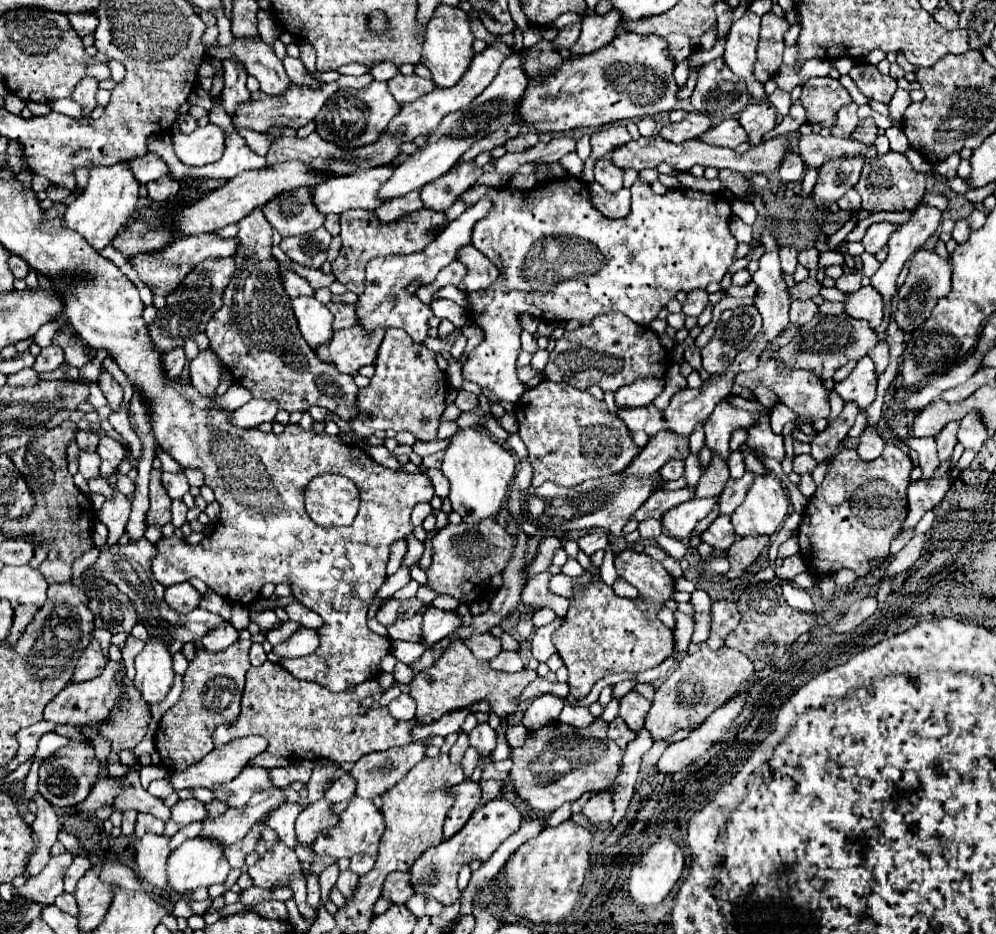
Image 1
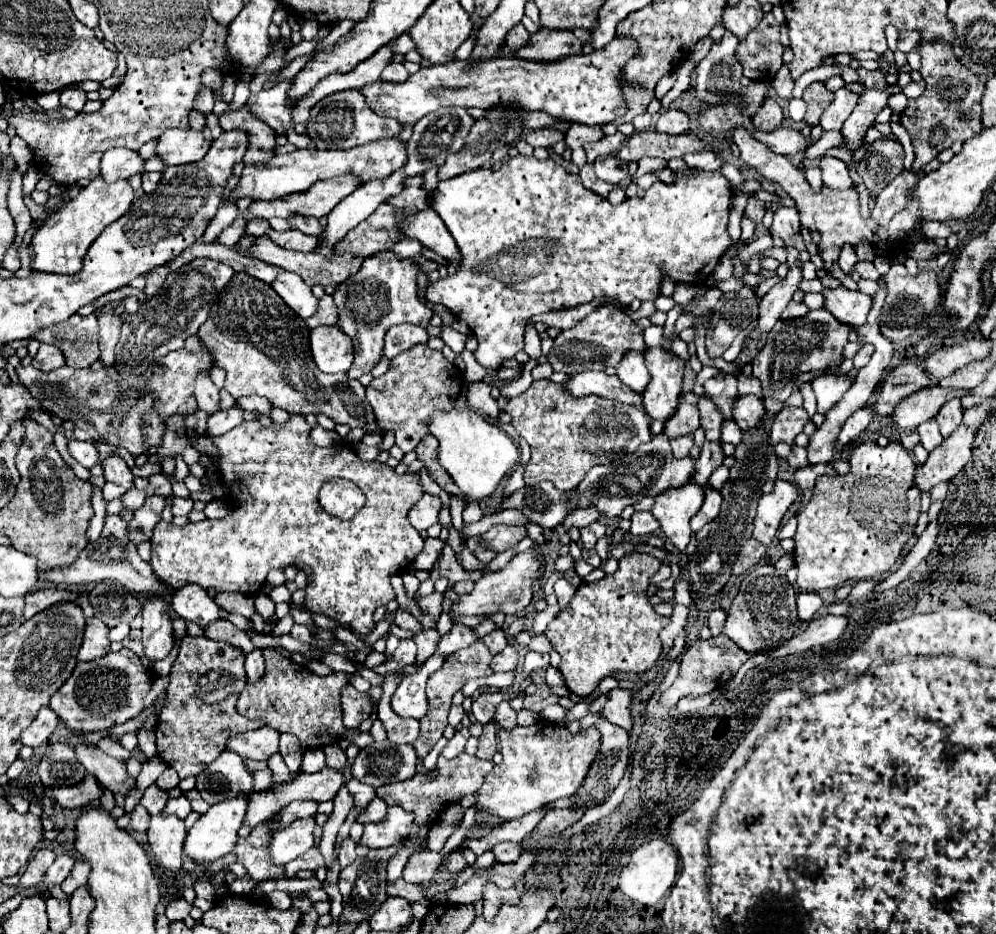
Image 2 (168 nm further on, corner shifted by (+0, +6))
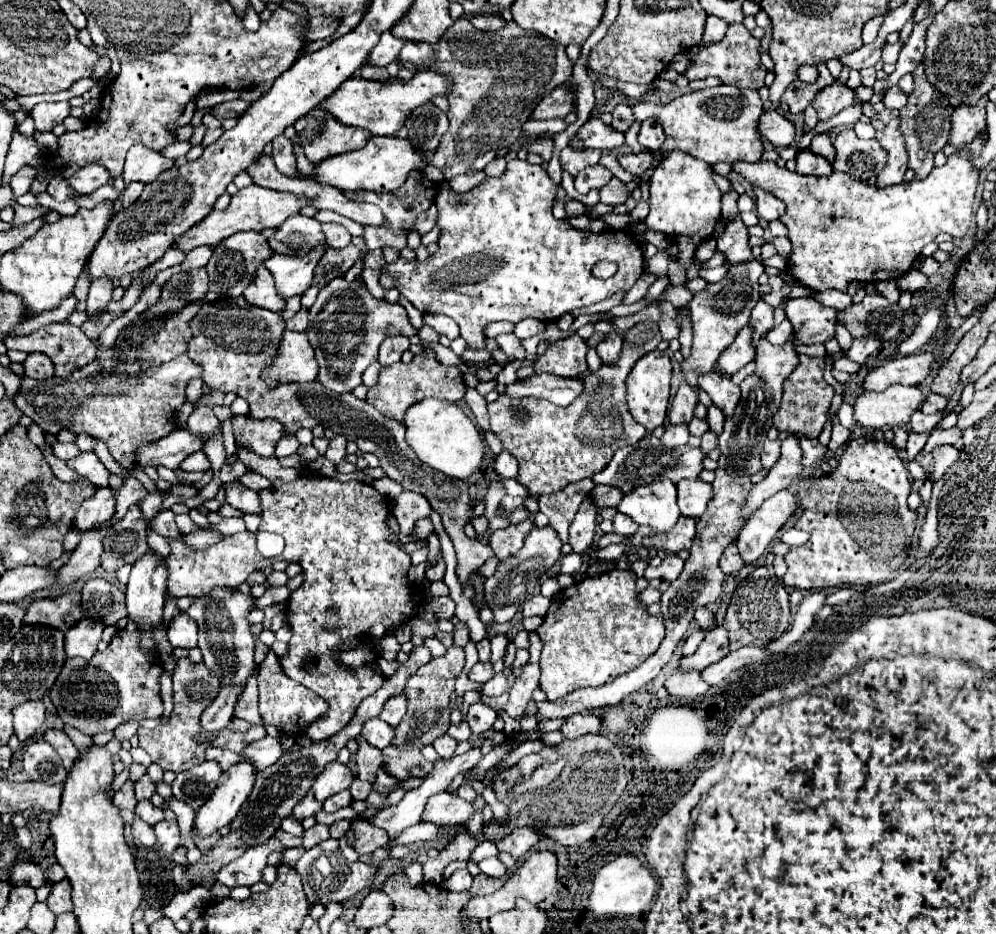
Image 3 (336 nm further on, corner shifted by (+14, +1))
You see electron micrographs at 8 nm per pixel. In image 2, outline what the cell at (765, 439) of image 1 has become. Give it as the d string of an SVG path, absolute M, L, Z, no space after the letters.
M740 395L736 403L736 411L734 411L734 421L738 423L742 431L766 427L768 419L766 419L766 409L762 399L754 395Z

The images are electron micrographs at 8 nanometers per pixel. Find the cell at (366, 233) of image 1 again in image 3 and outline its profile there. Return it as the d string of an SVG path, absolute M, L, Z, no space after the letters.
M328 222L328 224L322 224L322 232L326 236L326 242L332 246L332 248L344 248L350 244L352 236L350 232L342 226L342 224L336 224L336 222Z

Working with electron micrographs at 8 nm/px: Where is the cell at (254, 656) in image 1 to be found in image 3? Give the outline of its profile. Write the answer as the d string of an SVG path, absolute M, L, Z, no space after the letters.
M236 686L222 688L218 692L218 696L206 706L206 710L200 716L202 730L206 730L206 732L222 730L234 714L234 704L236 704L238 694L240 694L240 688L236 688Z

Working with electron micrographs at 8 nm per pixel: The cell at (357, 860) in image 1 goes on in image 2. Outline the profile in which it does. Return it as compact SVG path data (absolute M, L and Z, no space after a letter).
M388 807L388 815L384 821L370 823L364 827L360 845L366 845L368 849L396 845L402 839L402 835L410 831L412 821L414 821L414 815L402 811L402 807Z

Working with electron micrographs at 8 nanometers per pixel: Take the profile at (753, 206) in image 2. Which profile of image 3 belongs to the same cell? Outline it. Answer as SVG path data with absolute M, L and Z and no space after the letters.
M736 218L734 222L728 222L724 232L718 236L718 252L724 254L724 260L734 264L734 262L742 262L742 260L756 259L761 264L763 258L755 257L750 252L750 244L748 244L748 234L746 234L746 226L742 224L740 218Z

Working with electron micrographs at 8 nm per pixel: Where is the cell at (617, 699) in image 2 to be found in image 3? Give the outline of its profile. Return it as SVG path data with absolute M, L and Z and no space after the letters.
M574 714L566 718L566 724L560 728L566 740L576 740L584 734L598 734L600 732L600 718L596 714Z

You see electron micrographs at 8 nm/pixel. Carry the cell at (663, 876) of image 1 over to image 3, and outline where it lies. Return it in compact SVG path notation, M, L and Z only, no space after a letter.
M624 854L606 866L602 866L594 880L592 890L588 896L588 910L600 918L600 916L636 916L650 908L654 894L658 890L658 884L654 876L650 874L648 866L642 864L634 854Z

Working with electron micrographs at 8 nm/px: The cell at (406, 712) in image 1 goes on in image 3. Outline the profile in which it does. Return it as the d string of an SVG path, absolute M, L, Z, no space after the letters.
M400 694L400 696L394 696L392 700L388 700L388 702L384 704L384 710L380 712L380 718L382 718L386 724L396 726L396 724L400 724L400 720L404 718L404 714L406 714L406 700L404 700L404 696Z

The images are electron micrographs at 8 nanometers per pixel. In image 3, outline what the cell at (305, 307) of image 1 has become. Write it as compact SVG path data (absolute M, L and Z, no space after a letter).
M264 266L256 268L254 278L246 286L242 296L250 306L260 306L260 308L272 310L276 314L284 310L284 300L280 300L280 296L276 296L276 290L272 284L272 274Z

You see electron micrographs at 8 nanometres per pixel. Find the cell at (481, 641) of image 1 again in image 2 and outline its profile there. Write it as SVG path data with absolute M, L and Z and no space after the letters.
M502 629L492 631L492 633L488 633L486 637L482 637L482 643L488 647L488 651L490 651L492 655L500 653L500 651L502 651L502 649L508 645L506 635L504 635L504 631L502 631Z

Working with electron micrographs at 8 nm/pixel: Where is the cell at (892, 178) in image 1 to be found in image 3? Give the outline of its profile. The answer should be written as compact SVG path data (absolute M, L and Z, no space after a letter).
M852 128L842 130L834 140L836 156L832 168L838 172L848 172L854 178L868 180L870 176L878 176L884 168L886 156L876 140L862 140L856 136Z

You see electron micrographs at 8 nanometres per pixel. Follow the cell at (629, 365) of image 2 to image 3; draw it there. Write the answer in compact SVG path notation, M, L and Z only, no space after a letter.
M610 332L606 334L606 338L596 346L598 356L602 358L602 362L616 362L620 358L620 348L622 348L622 336L618 332Z

